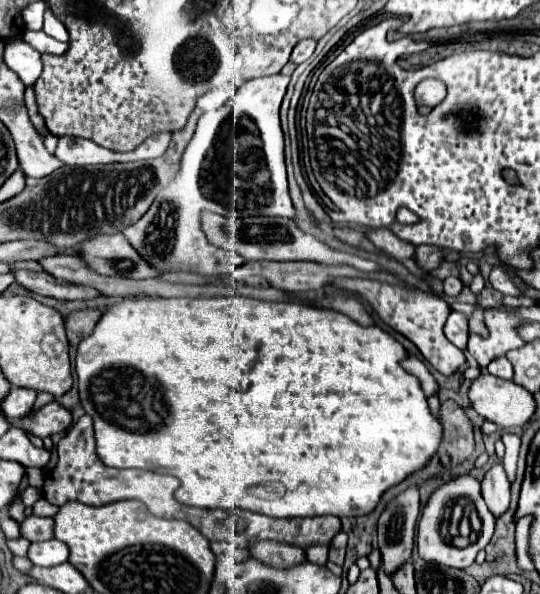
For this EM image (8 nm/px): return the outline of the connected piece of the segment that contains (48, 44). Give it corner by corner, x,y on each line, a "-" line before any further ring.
26,32
24,34
24,42
28,42
30,46
34,46
38,52
46,52
46,54
64,54
68,44
62,44
58,40
54,40
52,36
48,36
46,32

